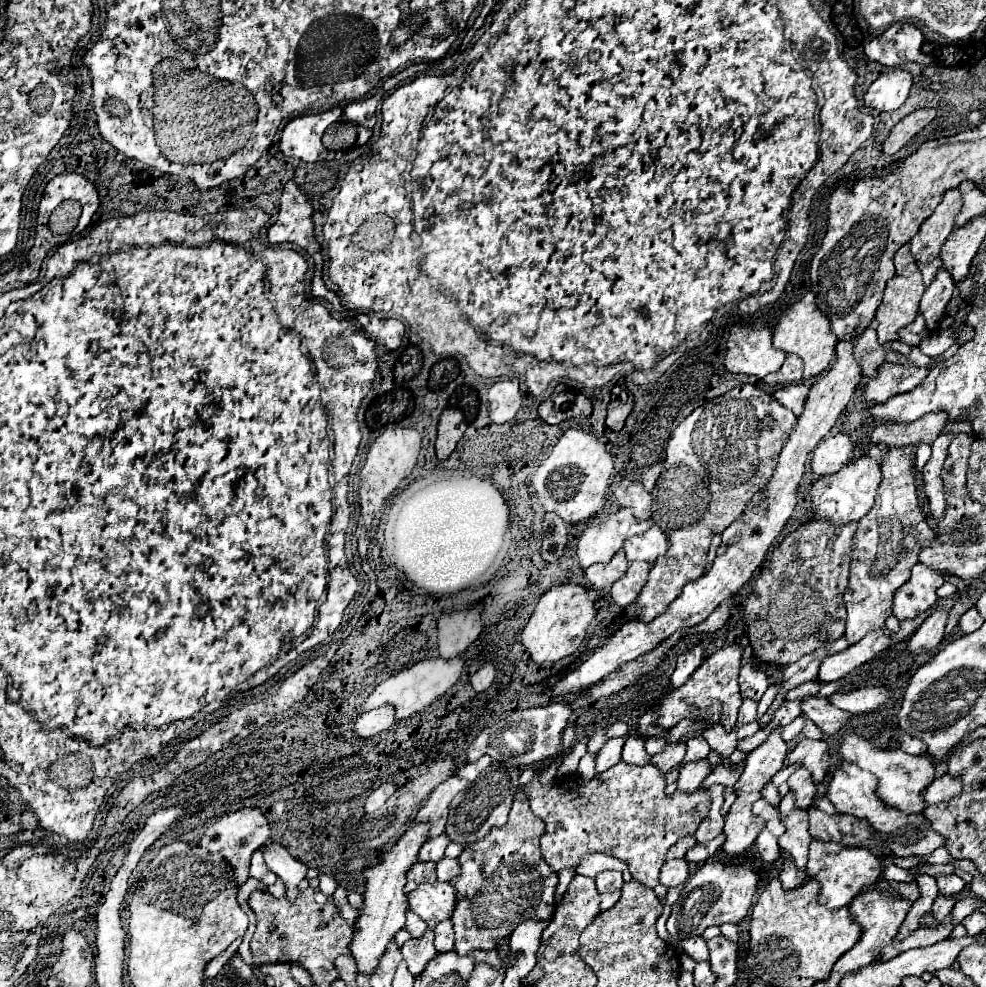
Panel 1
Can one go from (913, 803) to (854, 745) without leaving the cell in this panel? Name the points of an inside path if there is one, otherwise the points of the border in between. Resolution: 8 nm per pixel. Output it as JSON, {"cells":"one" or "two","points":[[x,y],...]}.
{"cells":"one","points":[[898,794],[890,784]]}

